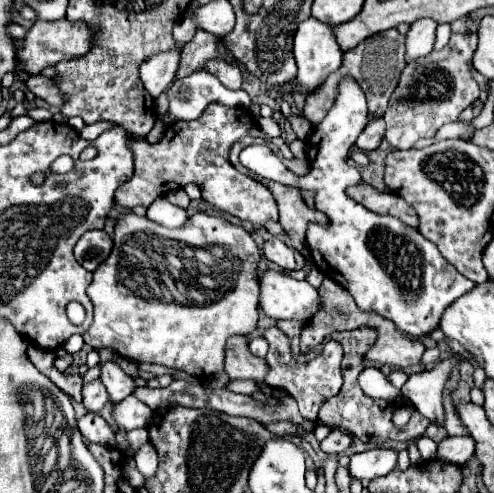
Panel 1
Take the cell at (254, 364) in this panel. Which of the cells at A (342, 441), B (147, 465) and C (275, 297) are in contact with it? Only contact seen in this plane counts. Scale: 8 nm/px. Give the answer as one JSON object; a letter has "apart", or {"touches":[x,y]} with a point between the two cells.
{"A":"apart","B":"apart","C":"apart"}

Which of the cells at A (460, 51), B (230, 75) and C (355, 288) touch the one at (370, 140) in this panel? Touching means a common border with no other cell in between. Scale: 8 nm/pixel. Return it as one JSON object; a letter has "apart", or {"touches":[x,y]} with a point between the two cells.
{"A":{"touches":[385,128]},"B":"apart","C":{"touches":[361,132]}}

